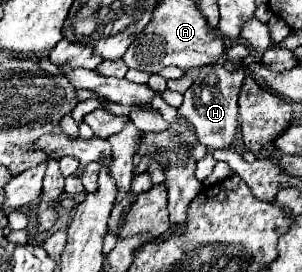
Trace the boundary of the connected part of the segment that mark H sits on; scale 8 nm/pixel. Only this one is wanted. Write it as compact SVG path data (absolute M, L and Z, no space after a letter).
M201 66L197 70L197 76L193 80L193 84L189 86L189 90L185 92L185 100L179 106L179 114L187 116L187 120L195 126L197 130L197 138L199 142L207 148L205 158L201 158L197 162L197 170L195 170L195 178L199 182L203 182L215 168L217 160L213 158L213 152L217 148L227 150L233 144L233 138L237 134L237 126L239 126L239 86L243 86L247 72L243 70L243 66L235 66L233 70L227 70L223 66Z

